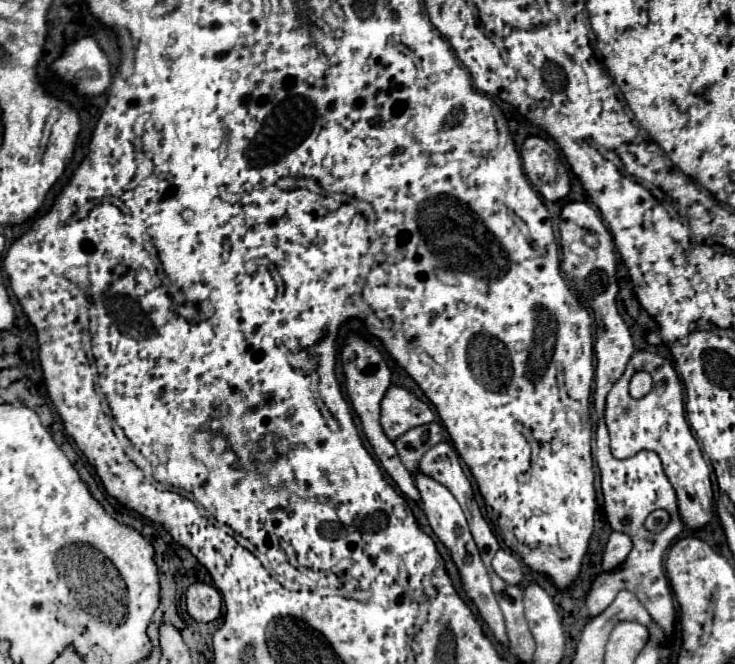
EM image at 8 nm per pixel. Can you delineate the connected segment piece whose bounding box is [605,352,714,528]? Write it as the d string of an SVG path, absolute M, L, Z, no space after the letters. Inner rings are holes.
M635 352L627 364L625 374L613 386L607 396L605 422L611 436L611 452L617 460L631 458L641 450L655 452L663 462L663 470L673 484L679 498L679 512L689 528L705 526L714 515L714 499L711 485L711 467L703 460L699 444L695 442L683 410L683 388L673 364L653 352ZM645 370L653 376L653 390L635 400L629 396L629 380L633 372Z

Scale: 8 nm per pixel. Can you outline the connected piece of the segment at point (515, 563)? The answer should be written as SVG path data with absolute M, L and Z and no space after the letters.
M499 550L491 562L495 574L505 580L507 584L519 584L521 578L523 578L523 572L521 572L521 562L515 554L511 554L509 550Z

